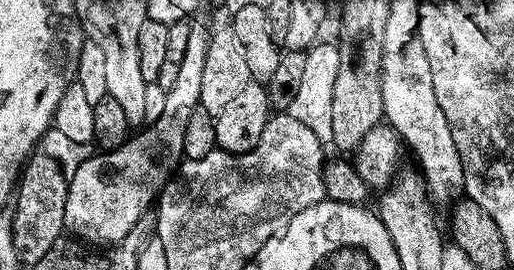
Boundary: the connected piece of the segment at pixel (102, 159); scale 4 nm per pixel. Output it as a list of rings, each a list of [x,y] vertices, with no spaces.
[[[192,19],[187,52],[183,52],[183,64],[179,66],[175,84],[171,84],[171,88],[165,92],[159,120],[138,129],[119,148],[94,153],[93,157],[83,160],[73,174],[68,175],[65,230],[74,239],[97,248],[116,246],[127,232],[131,232],[139,218],[151,210],[171,175],[180,167],[185,153],[183,132],[187,132],[191,112],[199,109],[203,64],[207,64],[210,33],[211,25],[207,19]]]

